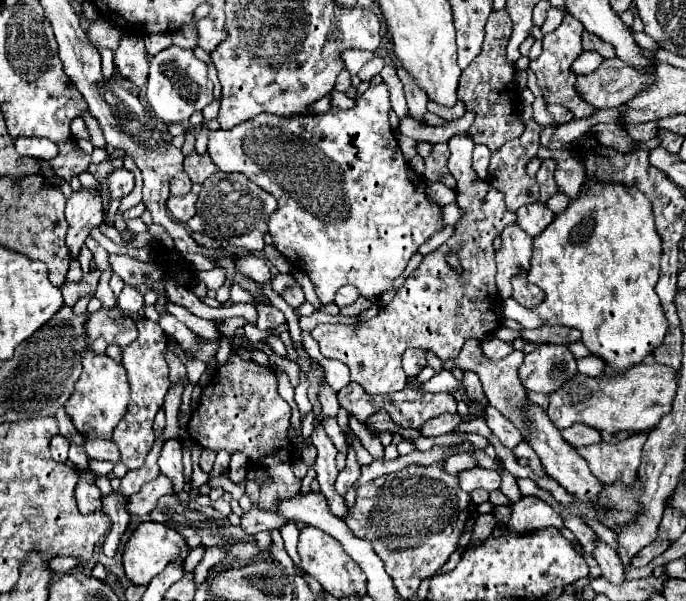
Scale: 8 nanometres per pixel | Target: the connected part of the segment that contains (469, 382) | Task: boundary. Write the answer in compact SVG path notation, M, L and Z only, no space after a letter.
M465 372L465 378L463 378L463 386L465 386L465 392L469 396L471 402L477 402L481 404L483 408L489 406L487 398L485 398L485 392L481 388L481 382L479 382L479 376L475 372Z

